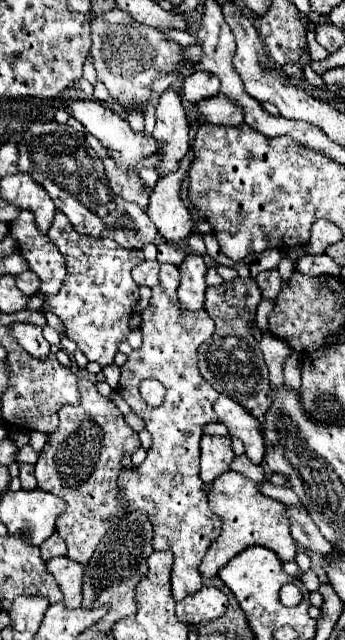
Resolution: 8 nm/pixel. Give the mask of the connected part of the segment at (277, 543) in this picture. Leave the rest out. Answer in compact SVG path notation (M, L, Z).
M227 470L219 478L215 478L207 498L209 498L211 510L223 520L223 526L221 526L219 538L209 546L205 558L199 564L199 574L203 578L215 576L217 568L227 564L233 556L237 556L239 552L243 552L249 546L265 546L265 548L273 550L283 562L295 558L297 546L289 532L285 506L273 498L263 496L253 480L241 476L233 470Z

